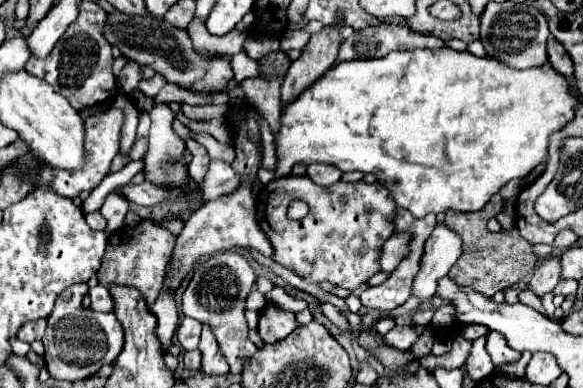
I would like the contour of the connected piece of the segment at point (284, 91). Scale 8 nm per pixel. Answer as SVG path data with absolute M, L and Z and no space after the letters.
M337 26L313 34L301 58L297 58L291 64L281 84L281 104L291 104L293 98L301 94L301 90L305 92L309 86L313 86L335 64L339 46L341 46L341 38Z

